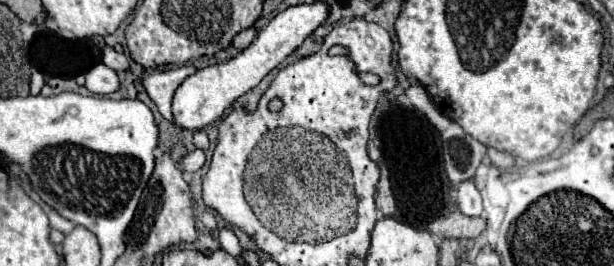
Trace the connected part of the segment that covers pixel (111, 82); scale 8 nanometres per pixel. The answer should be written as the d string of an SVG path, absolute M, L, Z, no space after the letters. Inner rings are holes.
M95 64L87 72L87 84L85 86L93 94L113 94L113 92L117 92L121 88L117 72L107 68L105 64Z

